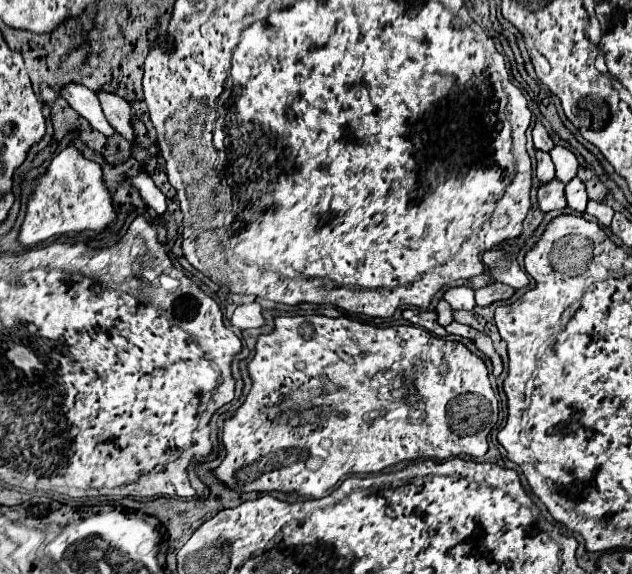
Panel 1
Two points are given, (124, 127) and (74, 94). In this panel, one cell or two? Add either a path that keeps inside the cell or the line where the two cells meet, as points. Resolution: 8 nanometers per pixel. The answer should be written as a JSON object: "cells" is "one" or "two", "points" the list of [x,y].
{"cells":"two","points":[[97,92],[102,111],[104,112],[106,119],[108,119],[108,121],[110,122],[110,125],[114,129],[116,129],[117,132]]}

